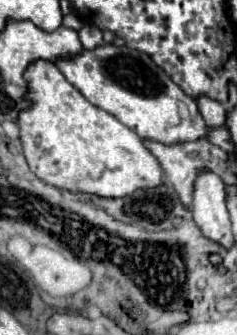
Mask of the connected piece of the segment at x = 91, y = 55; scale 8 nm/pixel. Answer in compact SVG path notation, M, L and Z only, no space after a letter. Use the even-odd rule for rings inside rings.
M101 44L93 50L83 48L71 58L59 58L57 68L91 104L113 114L141 138L151 138L161 144L177 144L207 134L207 124L193 98L185 96L185 92L181 92L181 88L173 84L173 80L169 80L169 76L165 76L165 72L143 52L129 46ZM181 104L185 108L179 108Z

